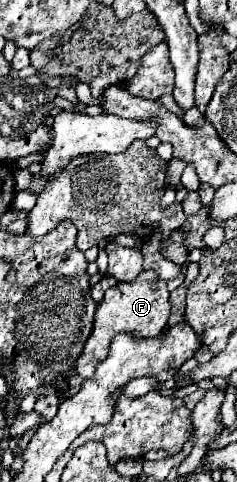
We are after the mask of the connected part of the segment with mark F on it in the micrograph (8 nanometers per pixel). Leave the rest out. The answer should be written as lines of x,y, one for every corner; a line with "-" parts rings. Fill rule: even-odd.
143,270
133,282
121,282
115,288
109,288
105,292
101,304
97,306
93,332
87,338
81,356
63,374
63,380
67,384
67,396
75,394
79,390
79,384
83,380
87,380
87,376
93,376
95,366
99,364
99,360
105,360
105,356
109,352
109,344
117,334
121,334
121,332
135,334
135,338
141,338
141,340
155,338
167,324
169,310
171,310
171,304
169,304
167,282
161,282
151,270

